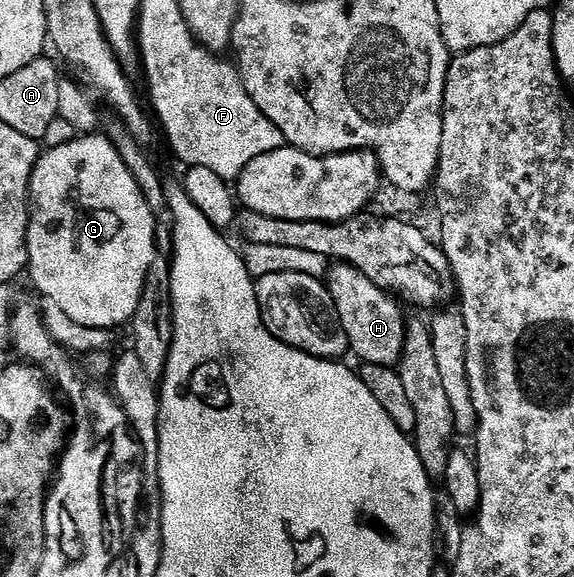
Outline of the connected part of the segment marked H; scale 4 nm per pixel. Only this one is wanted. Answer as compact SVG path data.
M332 264L325 276L325 284L337 307L341 327L345 327L350 352L355 352L360 362L369 365L398 366L407 334L404 306L387 290L377 287L369 275L361 275L361 271L352 265Z

